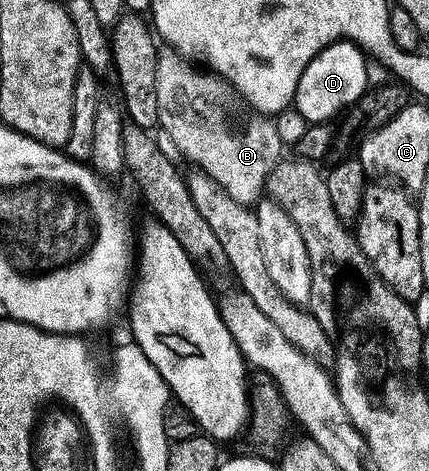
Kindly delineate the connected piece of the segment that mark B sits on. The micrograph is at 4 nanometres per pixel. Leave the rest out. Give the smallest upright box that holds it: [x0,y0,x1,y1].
[156,58,284,206]

